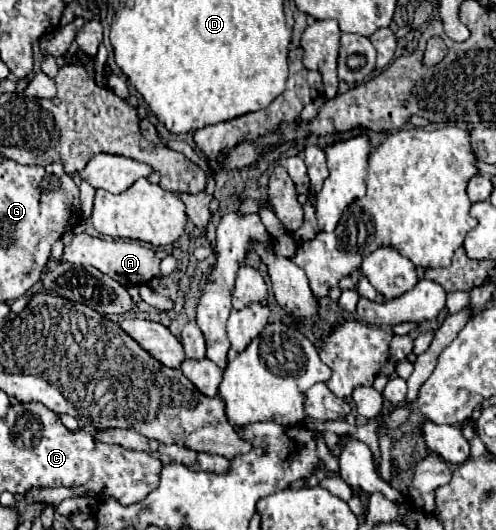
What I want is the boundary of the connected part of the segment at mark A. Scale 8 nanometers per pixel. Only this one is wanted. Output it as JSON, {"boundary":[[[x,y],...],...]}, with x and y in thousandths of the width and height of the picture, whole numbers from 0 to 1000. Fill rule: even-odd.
{"boundary":[[[173,440],[153,443],[141,462],[129,466],[125,485],[117,496],[165,496],[165,500],[185,500],[198,511],[222,519],[250,542],[270,542],[286,534],[302,534],[310,523],[327,523],[323,511],[323,489],[315,485],[315,474],[274,458],[274,455],[250,455],[250,451],[210,451],[210,447],[181,447]]]}

